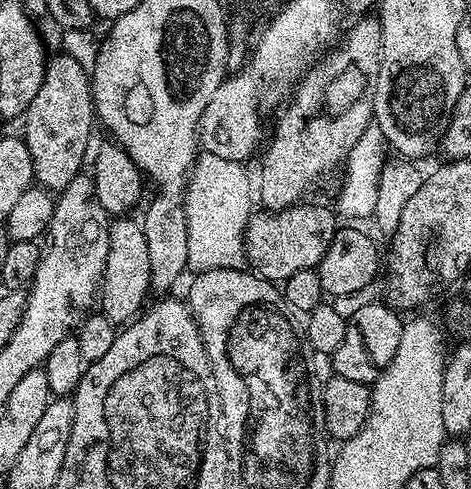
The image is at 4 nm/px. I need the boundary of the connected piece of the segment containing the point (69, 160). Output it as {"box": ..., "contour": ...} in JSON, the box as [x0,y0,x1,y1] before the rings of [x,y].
{"box":[24,53,96,193],"contour":[[[65,53],[51,58],[46,64],[46,76],[40,85],[40,93],[32,97],[24,116],[26,132],[24,138],[32,153],[35,180],[41,186],[57,193],[63,191],[83,170],[86,150],[90,147],[90,134],[96,128],[94,110],[94,88],[92,75],[76,61],[76,57]]]}

